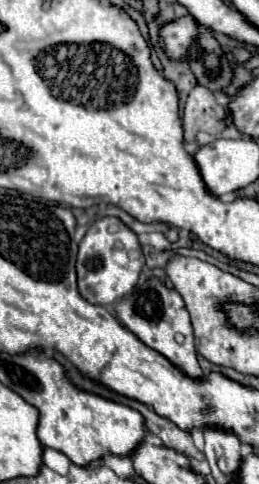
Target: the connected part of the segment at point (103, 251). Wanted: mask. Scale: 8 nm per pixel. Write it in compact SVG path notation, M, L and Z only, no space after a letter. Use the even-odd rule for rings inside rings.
M102 217L90 225L88 233L80 243L78 261L76 261L78 291L86 301L94 305L108 305L114 299L120 299L134 289L142 265L144 265L144 255L136 233L130 231L116 217Z

